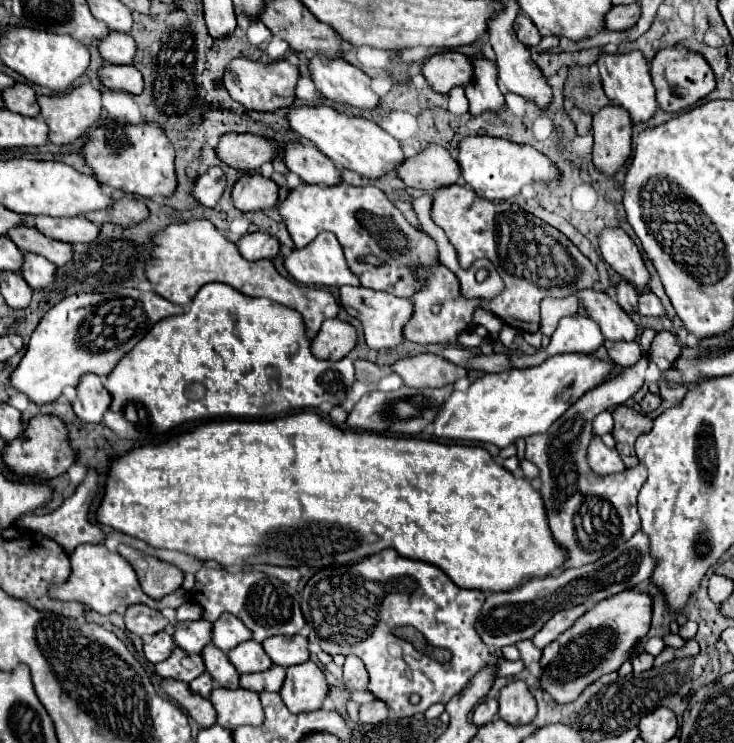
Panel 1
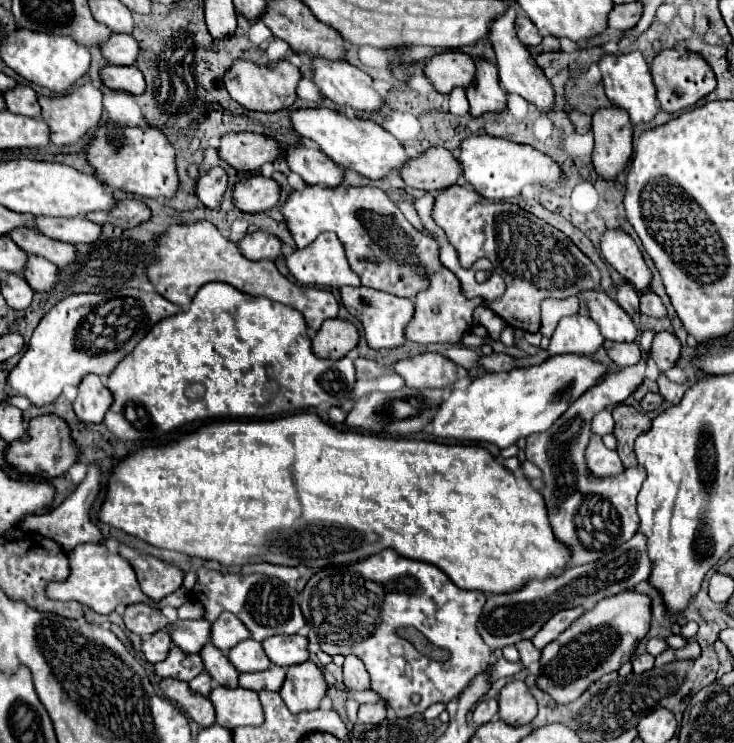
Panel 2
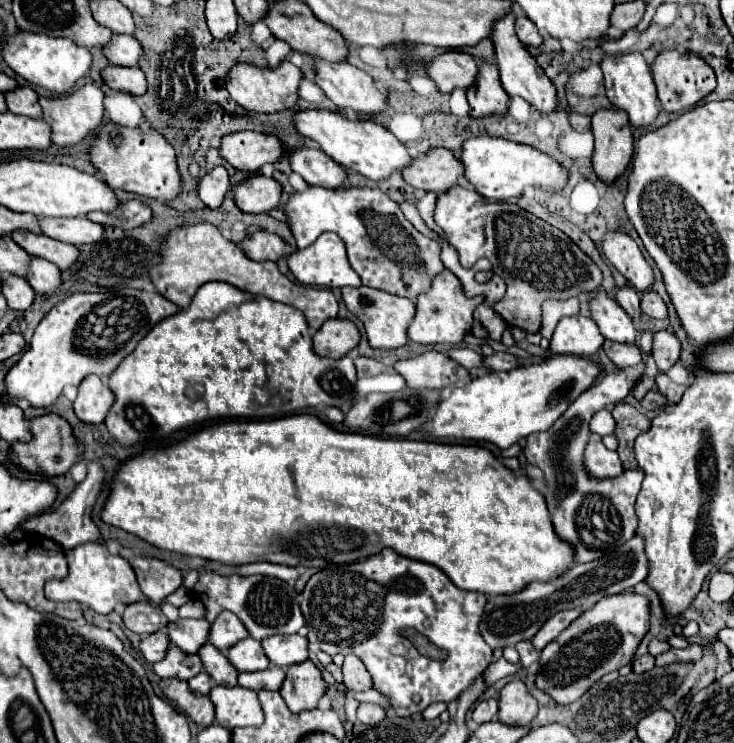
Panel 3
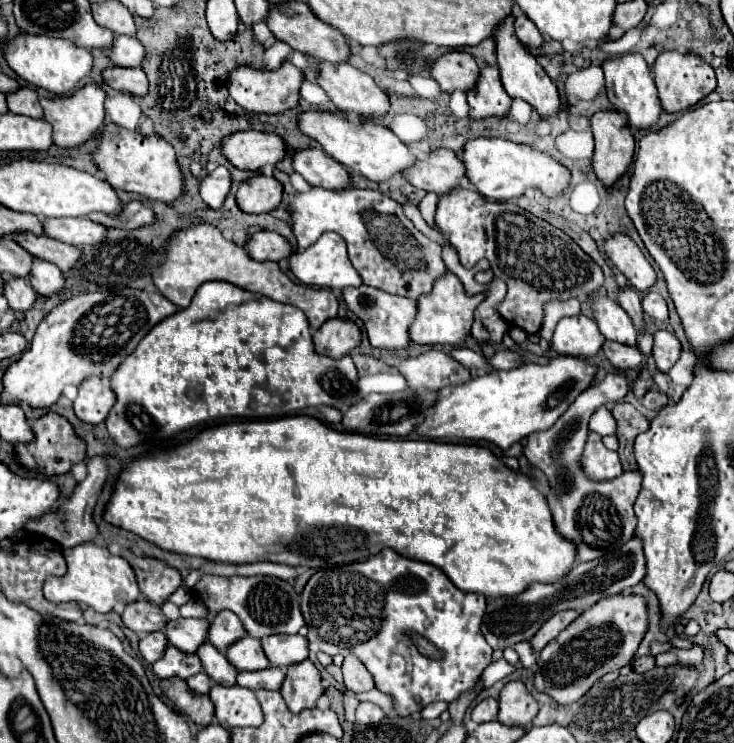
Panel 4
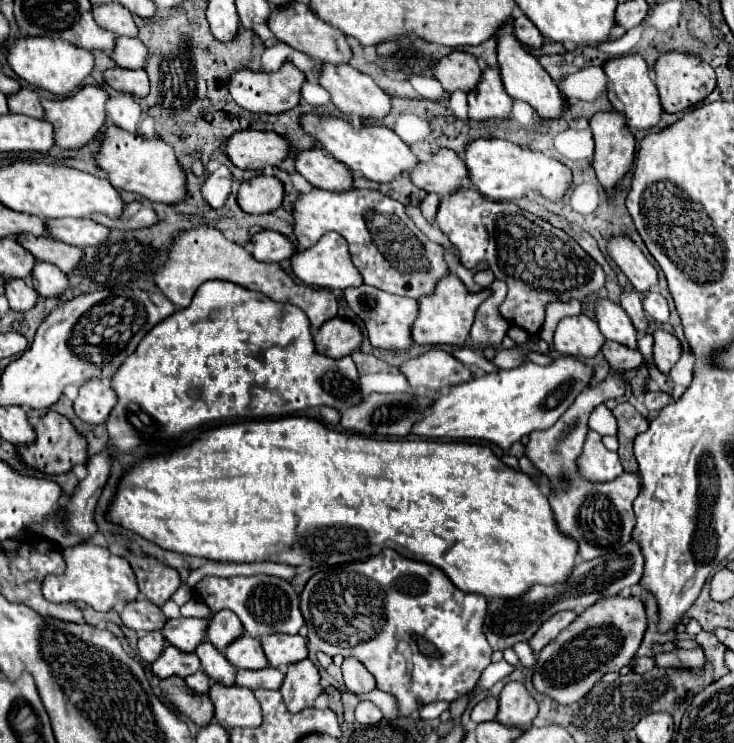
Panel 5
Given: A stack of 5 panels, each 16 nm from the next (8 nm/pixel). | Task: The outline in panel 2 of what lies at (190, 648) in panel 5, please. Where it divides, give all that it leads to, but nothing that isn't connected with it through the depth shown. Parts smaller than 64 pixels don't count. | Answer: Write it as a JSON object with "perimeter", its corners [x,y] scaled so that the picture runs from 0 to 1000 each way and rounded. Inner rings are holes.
{"perimeter":[[[278,832],[272,834],[243,834],[234,840],[234,861],[251,878],[270,880],[286,864],[289,840]]]}

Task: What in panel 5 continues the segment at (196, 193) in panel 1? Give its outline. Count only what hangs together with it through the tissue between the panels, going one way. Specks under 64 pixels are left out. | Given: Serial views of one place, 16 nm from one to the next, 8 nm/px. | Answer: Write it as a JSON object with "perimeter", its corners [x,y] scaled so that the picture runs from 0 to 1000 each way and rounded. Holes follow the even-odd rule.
{"perimeter":[[[300,223],[297,229],[292,229],[289,234],[281,237],[278,248],[275,248],[275,266],[294,283],[302,280],[313,256],[316,256],[316,234],[308,223]]]}

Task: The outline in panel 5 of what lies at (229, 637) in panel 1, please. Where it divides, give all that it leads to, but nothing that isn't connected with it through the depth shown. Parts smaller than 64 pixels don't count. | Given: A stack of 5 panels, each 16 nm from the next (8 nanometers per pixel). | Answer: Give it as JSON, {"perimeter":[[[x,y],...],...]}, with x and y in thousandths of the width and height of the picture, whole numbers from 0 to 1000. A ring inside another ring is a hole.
{"perimeter":[[[300,821],[292,826],[283,843],[283,864],[289,864],[300,878],[305,878],[305,872],[327,856],[332,856],[332,845],[327,834],[319,829],[319,824]]]}

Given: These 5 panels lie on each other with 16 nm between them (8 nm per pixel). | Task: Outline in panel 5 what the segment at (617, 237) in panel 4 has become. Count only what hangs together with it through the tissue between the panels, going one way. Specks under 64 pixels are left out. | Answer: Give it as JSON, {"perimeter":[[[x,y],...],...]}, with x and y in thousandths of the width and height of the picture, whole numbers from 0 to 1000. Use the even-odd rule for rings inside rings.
{"perimeter":[[[837,318],[826,328],[831,350],[853,369],[864,390],[886,393],[896,382],[894,361],[880,350],[872,334],[856,318]]]}

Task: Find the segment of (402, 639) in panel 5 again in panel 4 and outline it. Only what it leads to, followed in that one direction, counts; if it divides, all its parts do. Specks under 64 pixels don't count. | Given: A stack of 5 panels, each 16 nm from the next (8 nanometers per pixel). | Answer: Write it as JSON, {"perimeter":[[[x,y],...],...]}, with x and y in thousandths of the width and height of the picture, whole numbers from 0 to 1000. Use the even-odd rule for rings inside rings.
{"perimeter":[[[523,738],[523,743],[496,756],[452,762],[431,770],[414,789],[409,808],[409,821],[420,843],[422,867],[450,883],[488,883],[507,907],[512,929],[534,937],[537,956],[542,964],[559,964],[561,958],[572,958],[575,953],[597,942],[616,945],[649,921],[659,899],[670,891],[670,872],[665,872],[665,864],[654,851],[659,818],[659,799],[629,797],[616,786],[616,781],[610,781],[610,775],[605,775],[605,770],[599,770],[599,764],[550,751],[534,738]],[[553,848],[567,848],[594,872],[599,872],[608,883],[602,888],[575,883],[561,867],[561,861],[553,856]],[[564,937],[572,937],[572,948],[564,945]]]}

